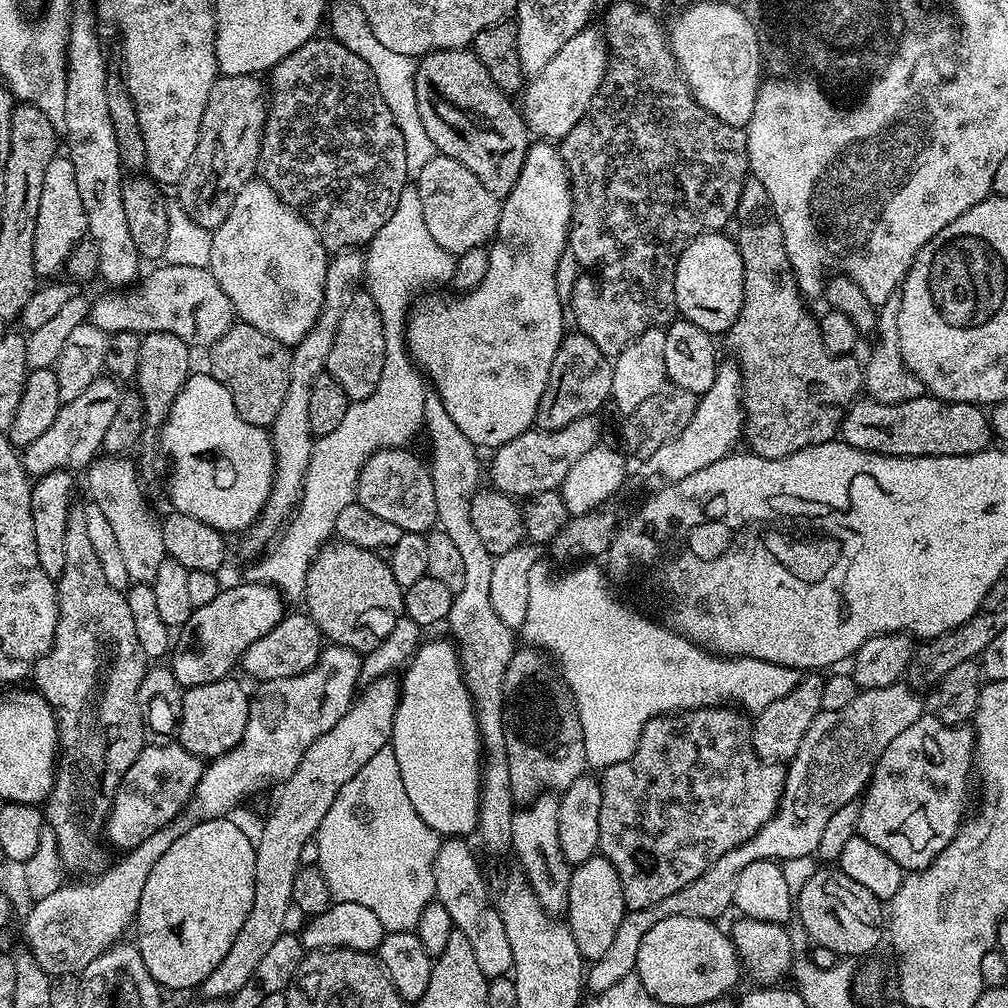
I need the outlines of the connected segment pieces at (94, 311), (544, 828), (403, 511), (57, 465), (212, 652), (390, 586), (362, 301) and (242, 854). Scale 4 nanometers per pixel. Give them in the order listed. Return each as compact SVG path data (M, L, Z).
M161 263L148 277L135 285L134 290L108 290L105 296L93 299L90 304L90 323L106 333L161 332L178 334L182 342L193 349L211 349L212 345L230 330L234 313L230 298L218 286L214 274L208 268L198 266L174 266Z
M552 794L542 795L531 804L523 805L512 817L510 845L511 852L516 854L520 862L519 871L527 878L538 902L542 902L544 909L553 914L567 913L573 869L573 865L562 854L562 846L558 842L559 805L559 799Z
M403 447L374 453L360 471L355 503L366 506L378 518L386 518L386 522L394 522L401 532L427 533L437 523L434 482L429 465L408 451L412 450Z
M102 374L94 382L90 382L90 386L86 386L86 390L78 394L78 398L63 401L58 410L58 418L50 422L50 430L46 430L42 438L34 438L34 442L23 449L22 459L29 477L45 476L54 470L66 472L77 470L76 468L87 469L104 447L103 439L117 413L121 395L121 385Z
M243 583L233 588L221 587L218 598L206 602L201 608L193 608L192 616L184 623L170 652L170 667L181 688L193 688L231 677L232 667L235 669L239 665L244 652L250 650L262 634L270 634L270 630L284 619L286 601L276 589L269 584Z
M333 538L320 547L306 574L302 604L325 641L367 654L404 616L404 589L394 582L387 559L379 551Z
M357 290L342 310L338 334L326 358L327 375L335 378L342 390L346 390L349 401L370 398L374 386L378 386L378 378L382 378L382 362L386 362L386 338L378 306L367 290Z
M232 818L204 820L158 858L134 921L135 943L161 989L199 989L226 958L254 902L256 846Z

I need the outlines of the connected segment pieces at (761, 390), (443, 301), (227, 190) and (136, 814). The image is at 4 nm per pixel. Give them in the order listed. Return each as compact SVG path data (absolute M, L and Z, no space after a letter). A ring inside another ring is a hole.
M754 178L745 179L742 186L742 198L738 198L738 206L736 207L736 215L734 217L734 239L738 250L742 254L742 274L744 275L744 297L742 298L742 310L738 314L738 318L728 329L726 339L732 347L735 363L740 366L740 387L742 389L742 411L744 414L744 431L743 439L748 440L748 444L755 455L762 458L774 458L781 460L787 456L793 456L798 450L809 448L810 446L818 446L825 444L828 440L837 439L840 431L840 423L844 420L844 415L848 412L848 408L856 403L861 395L864 386L864 369L861 361L855 355L835 356L830 354L830 350L826 350L826 346L822 346L822 334L817 317L808 313L805 297L802 295L799 286L796 285L796 276L792 272L790 262L786 258L786 242L782 242L782 226L778 226L776 215L774 214L774 206L770 202L770 194L766 194L766 186L762 186L762 182L758 182Z
M552 142L529 143L526 162L522 166L522 174L518 174L518 182L514 184L514 190L508 196L503 197L500 205L498 230L490 244L488 253L490 266L486 269L486 278L482 278L482 282L478 282L478 286L469 292L451 294L452 296L421 295L412 305L408 317L408 353L422 369L423 375L430 381L431 387L442 398L450 418L454 418L454 422L462 430L462 434L466 434L466 438L470 438L470 442L476 445L477 449L495 450L500 448L506 442L518 438L518 434L529 431L536 423L538 402L542 402L542 394L546 390L546 382L550 378L550 366L554 362L554 354L558 354L558 346L563 342L566 335L566 329L564 329L566 304L558 294L555 271L564 248L568 247L568 229L571 226L572 186L568 182L568 168L564 165L564 160L560 156L559 147Z
M234 74L226 76L217 75L214 86L210 90L210 98L206 102L206 114L202 114L202 126L198 146L194 150L194 158L186 170L184 179L179 185L179 203L198 222L198 226L215 230L226 222L226 214L234 206L234 198L246 186L249 180L257 175L260 162L260 139L264 133L264 123L268 117L268 102L270 99L269 89L259 75L247 76L246 74Z
M152 743L140 751L130 770L126 770L102 829L107 843L109 840L119 850L137 848L142 841L150 838L150 834L162 830L162 826L169 824L179 812L189 807L204 774L205 761L190 754L190 750L186 750L180 743Z

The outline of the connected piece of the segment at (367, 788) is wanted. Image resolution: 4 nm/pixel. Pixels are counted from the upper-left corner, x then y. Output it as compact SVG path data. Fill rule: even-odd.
M391 746L378 750L334 798L334 806L322 818L322 826L314 837L316 856L320 873L330 886L333 901L356 902L366 906L382 922L385 933L410 932L419 929L420 919L426 906L433 903L436 887L434 886L434 858L438 854L442 837L414 810L410 797L406 795L406 786L402 786L402 774L398 774L398 758L394 758Z

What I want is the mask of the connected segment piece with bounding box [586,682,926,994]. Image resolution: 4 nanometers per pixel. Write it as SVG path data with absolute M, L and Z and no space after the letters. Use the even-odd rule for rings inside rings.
M899 682L881 689L857 691L854 702L842 706L842 710L820 711L814 718L814 722L810 722L810 730L806 730L806 734L802 734L802 742L798 746L794 758L787 765L784 773L784 793L780 799L780 805L772 815L772 820L766 822L766 826L762 826L758 830L758 834L754 834L749 840L742 842L742 846L734 846L734 850L726 850L726 854L722 854L722 858L718 858L718 862L714 862L702 875L694 878L694 882L690 882L690 886L682 886L682 890L678 890L678 894L670 894L670 898L662 898L662 902L649 908L625 911L618 931L614 934L614 943L607 948L606 954L602 954L602 958L591 961L590 967L587 969L587 991L592 994L605 992L610 990L610 986L614 986L614 982L622 982L622 978L635 973L638 946L642 946L642 938L646 938L646 930L658 926L658 922L662 922L662 918L695 914L698 918L719 921L720 915L727 908L733 907L732 895L734 886L738 882L738 874L742 874L742 870L746 870L746 866L750 866L750 862L759 860L800 862L803 861L800 860L803 856L808 856L811 852L812 855L819 853L822 830L826 830L826 822L830 822L831 816L837 810L842 810L842 806L853 803L867 789L868 782L872 778L872 771L882 750L886 750L886 746L890 746L890 742L894 742L894 738L898 738L898 734L902 734L902 730L906 730L906 726L914 726L914 722L918 722L918 718L925 715L926 704L924 708L920 696L921 693L917 689L907 683Z

